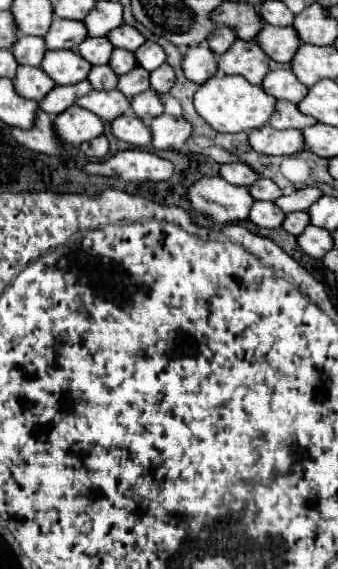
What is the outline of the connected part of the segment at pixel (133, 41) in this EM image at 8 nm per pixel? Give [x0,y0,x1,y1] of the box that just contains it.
[107,24,145,52]

